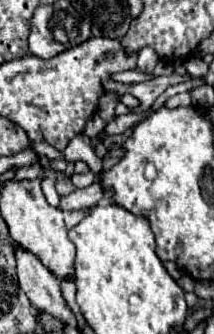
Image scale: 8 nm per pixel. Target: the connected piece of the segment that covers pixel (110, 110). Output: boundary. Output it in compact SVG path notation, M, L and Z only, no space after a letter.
M104 93L100 96L98 104L98 109L100 111L97 111L97 113L105 122L108 123L116 117L115 107L117 105L117 102L117 95L115 96L111 93Z

